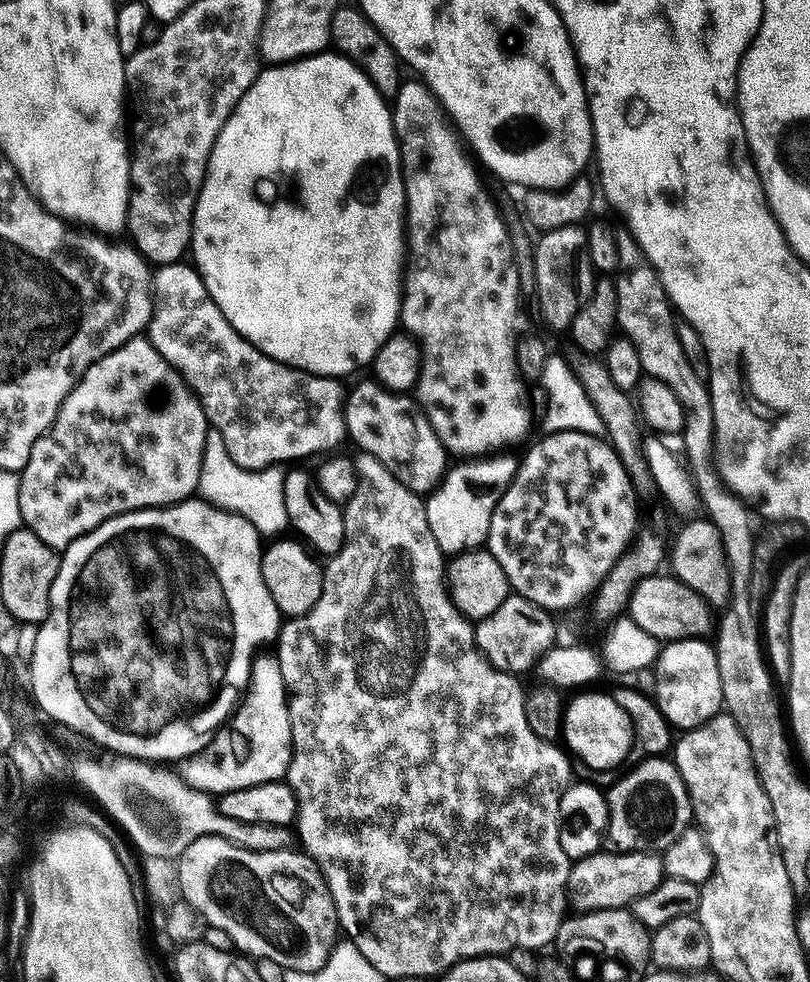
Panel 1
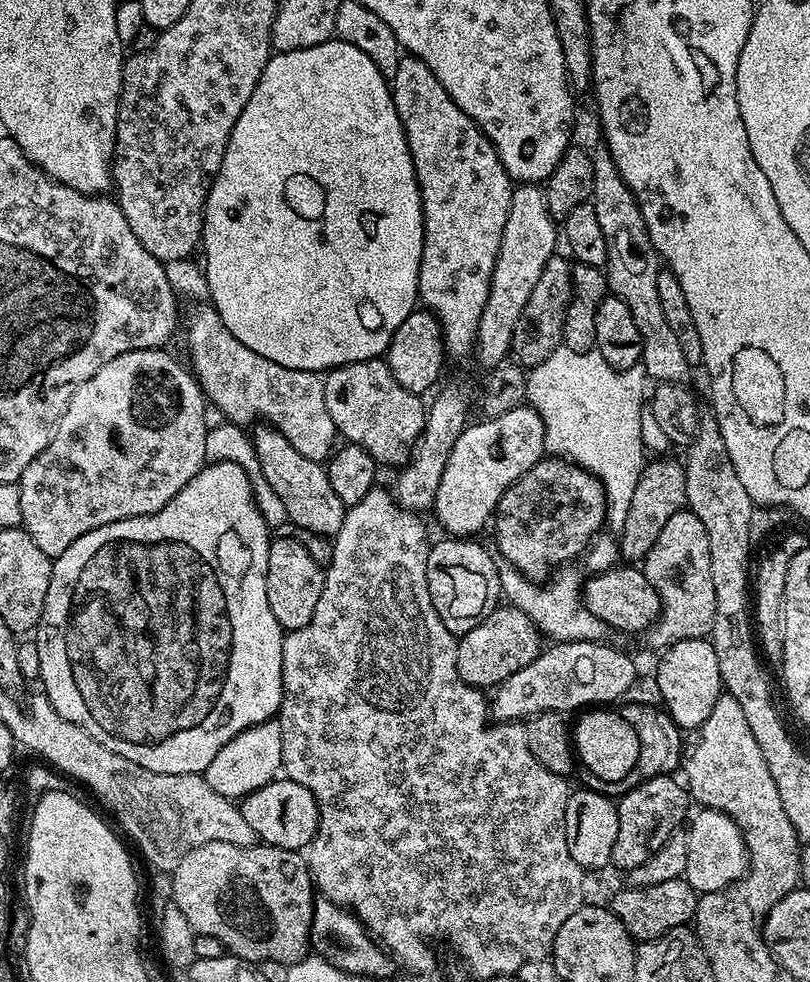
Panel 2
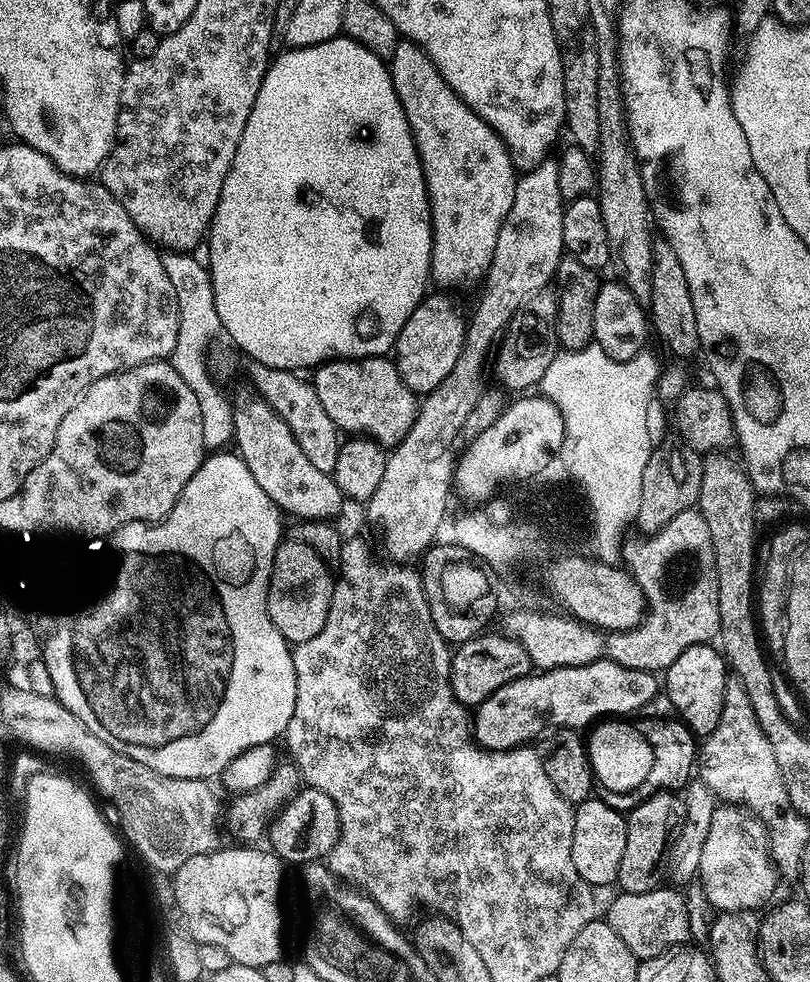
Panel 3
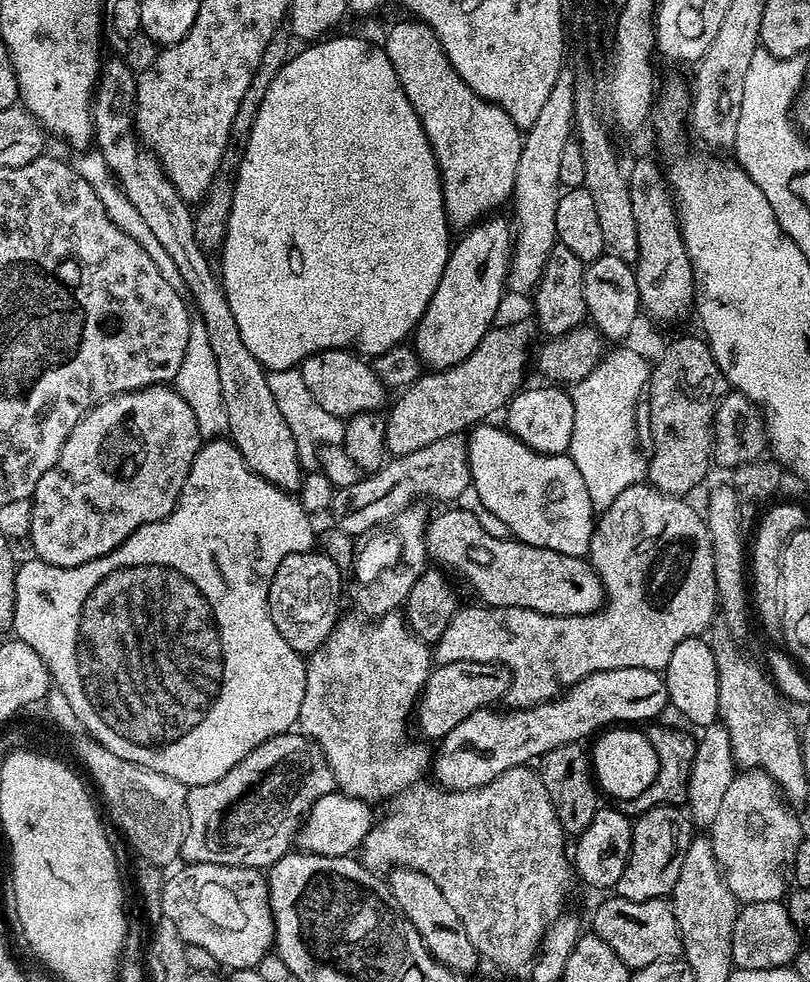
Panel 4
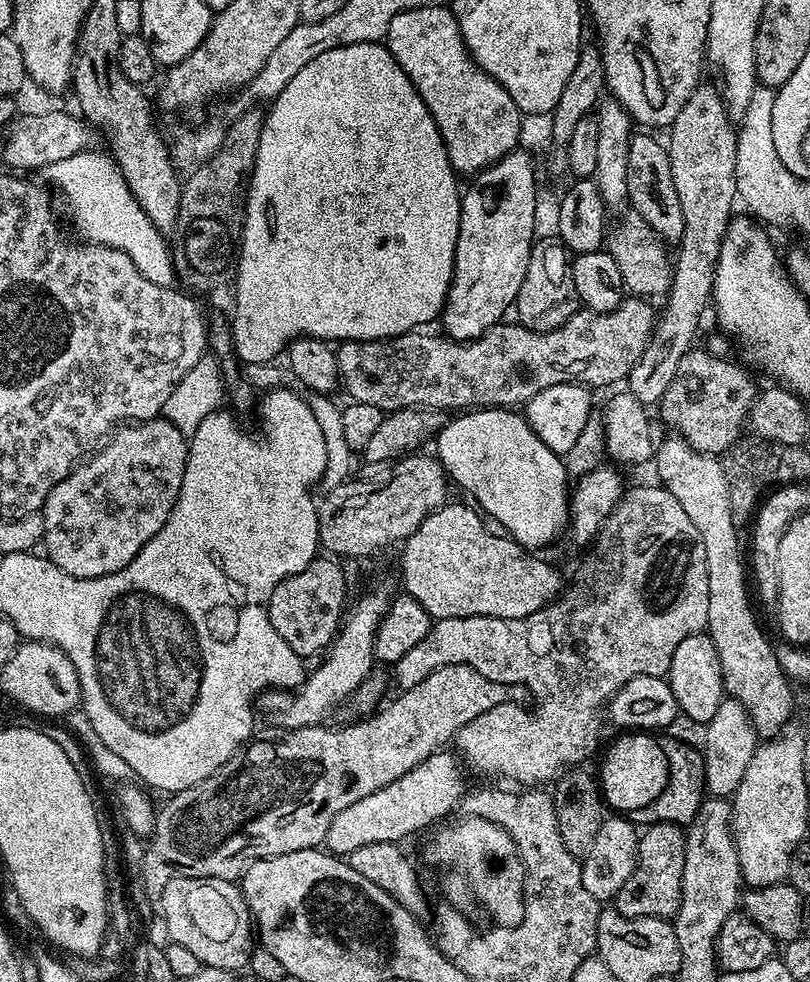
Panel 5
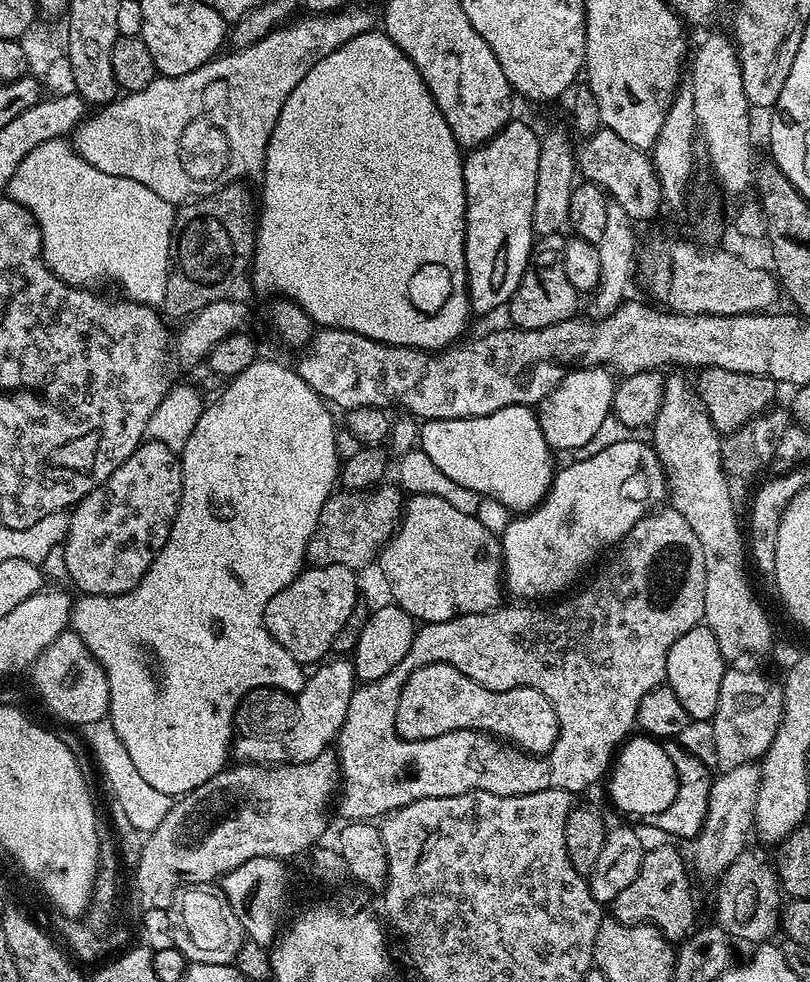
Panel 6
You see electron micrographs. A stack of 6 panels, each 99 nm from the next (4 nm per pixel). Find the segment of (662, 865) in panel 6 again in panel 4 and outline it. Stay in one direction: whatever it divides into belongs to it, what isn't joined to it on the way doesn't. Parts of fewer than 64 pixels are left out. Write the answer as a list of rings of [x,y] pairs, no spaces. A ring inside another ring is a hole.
[[[659,804],[635,817],[632,820],[632,845],[626,870],[622,870],[622,878],[618,878],[615,895],[630,902],[671,897],[674,882],[678,882],[678,870],[682,870],[682,856],[686,854],[693,839],[694,825],[683,807]]]

